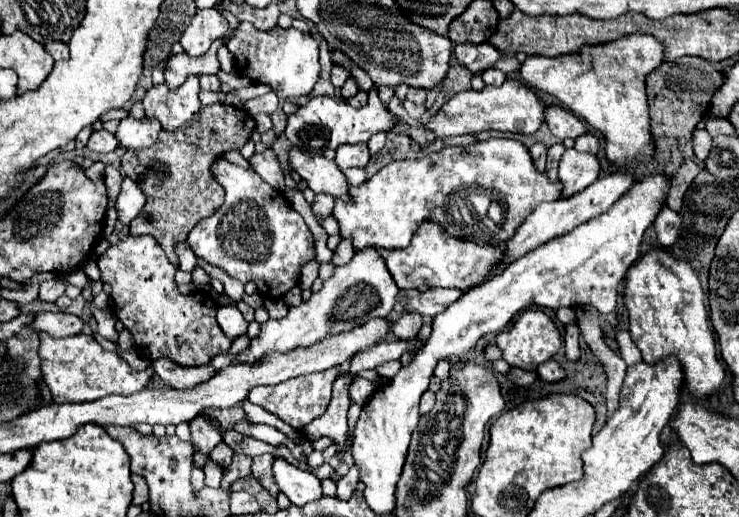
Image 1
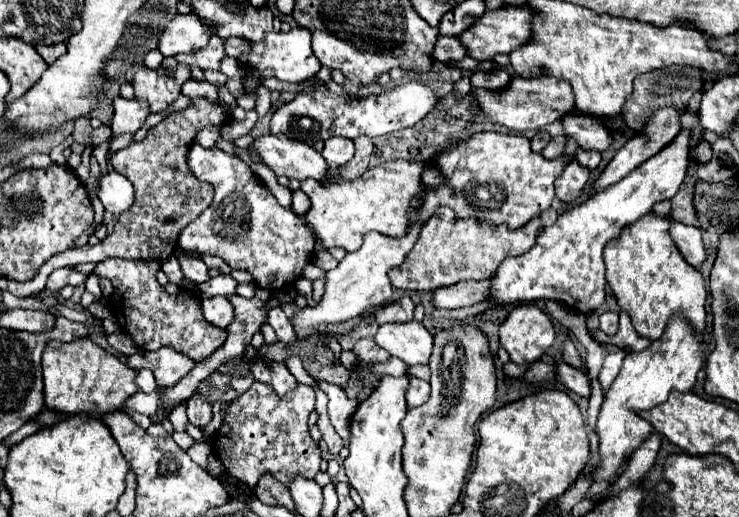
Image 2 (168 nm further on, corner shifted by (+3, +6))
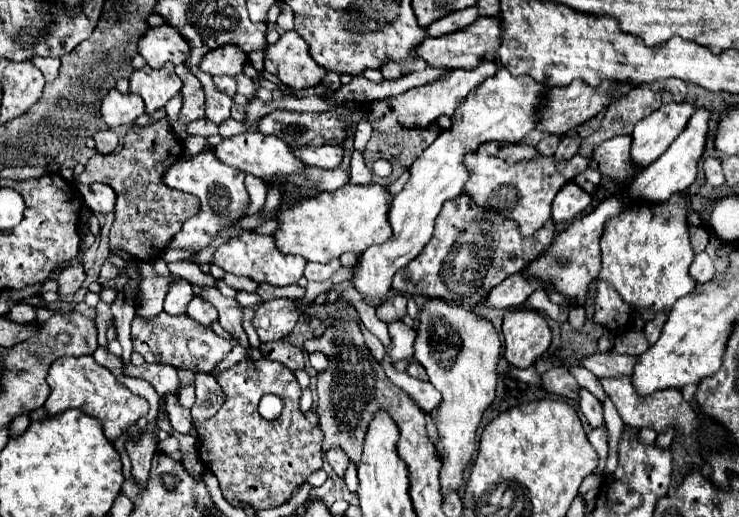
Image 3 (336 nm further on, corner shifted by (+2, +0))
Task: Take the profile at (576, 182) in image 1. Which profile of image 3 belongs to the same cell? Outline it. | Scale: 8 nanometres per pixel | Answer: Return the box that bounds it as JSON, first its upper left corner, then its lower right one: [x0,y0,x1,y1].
[553,182,591,222]

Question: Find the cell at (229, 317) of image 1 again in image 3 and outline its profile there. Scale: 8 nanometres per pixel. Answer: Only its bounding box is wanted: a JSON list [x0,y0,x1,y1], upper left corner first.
[187,296,219,328]

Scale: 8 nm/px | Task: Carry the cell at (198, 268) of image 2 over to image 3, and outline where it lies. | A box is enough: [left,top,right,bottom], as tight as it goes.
[201,288,251,348]

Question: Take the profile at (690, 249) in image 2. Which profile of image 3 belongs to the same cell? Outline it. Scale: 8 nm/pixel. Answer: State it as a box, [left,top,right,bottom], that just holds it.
[689,252,715,284]

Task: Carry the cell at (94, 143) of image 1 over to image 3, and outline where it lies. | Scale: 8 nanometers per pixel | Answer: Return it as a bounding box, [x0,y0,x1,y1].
[95,130,117,154]

